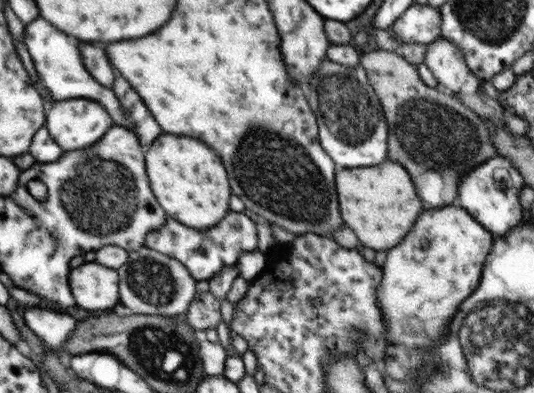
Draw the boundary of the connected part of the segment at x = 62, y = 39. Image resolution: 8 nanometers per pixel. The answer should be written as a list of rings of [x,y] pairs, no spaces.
[[[36,18],[25,26],[23,42],[26,44],[28,52],[33,60],[35,69],[37,70],[39,81],[50,91],[51,98],[56,100],[68,100],[68,98],[90,98],[90,100],[102,100],[101,104],[106,104],[106,108],[110,108],[110,116],[114,116],[114,120],[118,120],[118,126],[133,128],[134,121],[126,116],[126,113],[120,106],[120,100],[116,98],[117,94],[112,92],[111,88],[104,88],[102,84],[98,84],[88,70],[82,66],[82,58],[80,58],[80,50],[76,48],[78,42],[72,38],[68,38],[64,32],[56,30],[50,22],[46,22],[44,18]]]

